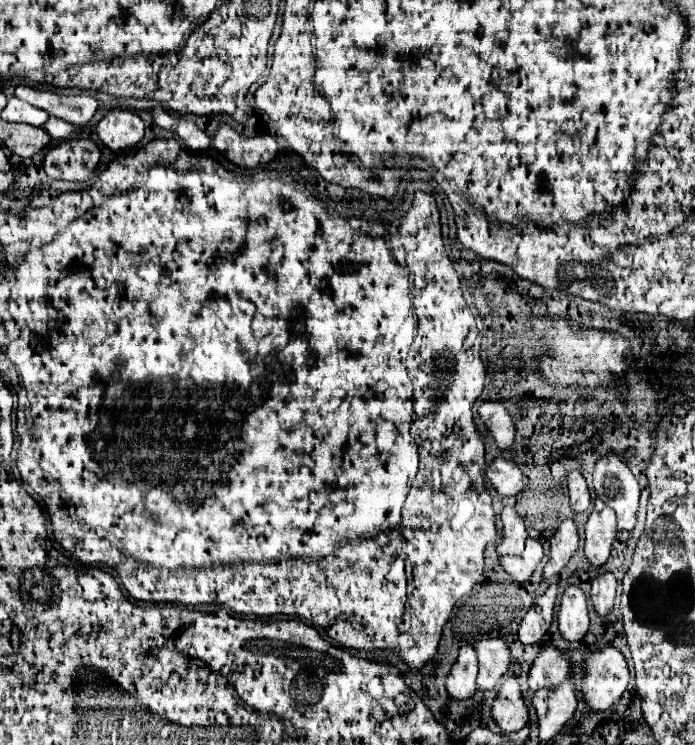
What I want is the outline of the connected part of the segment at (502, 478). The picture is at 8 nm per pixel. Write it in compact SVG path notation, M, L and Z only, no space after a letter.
M496 458L488 468L486 468L486 478L488 482L496 488L500 496L516 496L522 490L522 472L520 468L504 458Z

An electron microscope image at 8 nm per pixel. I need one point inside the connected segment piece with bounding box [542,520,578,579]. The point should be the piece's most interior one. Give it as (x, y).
(564, 542)

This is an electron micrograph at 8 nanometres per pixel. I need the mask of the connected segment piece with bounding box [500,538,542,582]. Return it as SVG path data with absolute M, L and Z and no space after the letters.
M534 538L526 540L526 550L522 556L500 556L500 566L516 582L530 580L538 562L542 560L542 544Z

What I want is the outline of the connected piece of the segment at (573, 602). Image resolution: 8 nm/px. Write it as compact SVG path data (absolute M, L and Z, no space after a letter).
M568 586L558 612L558 630L562 638L568 642L580 642L588 632L588 624L590 620L584 592L578 586Z

